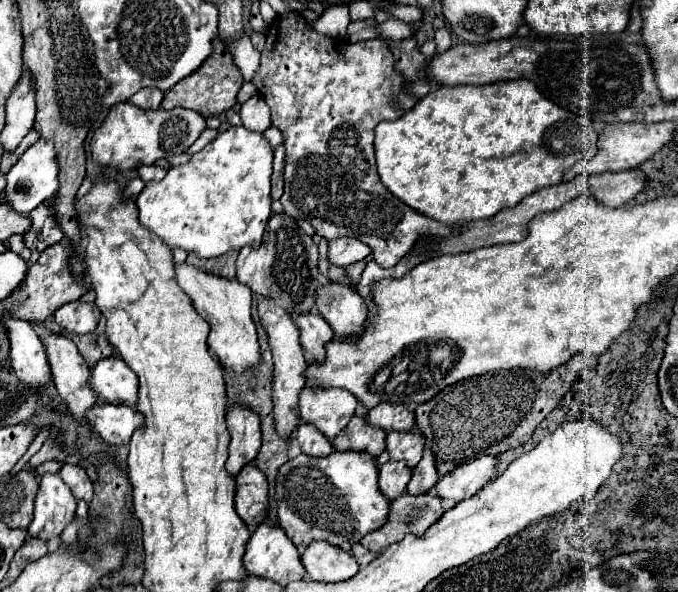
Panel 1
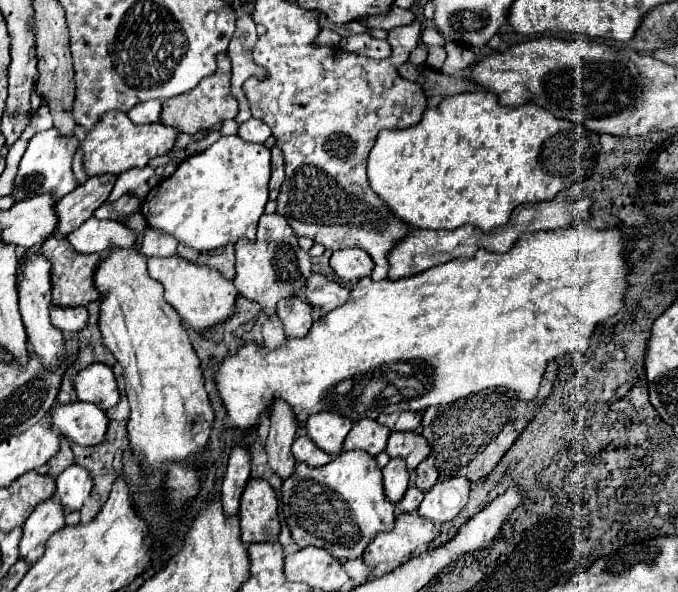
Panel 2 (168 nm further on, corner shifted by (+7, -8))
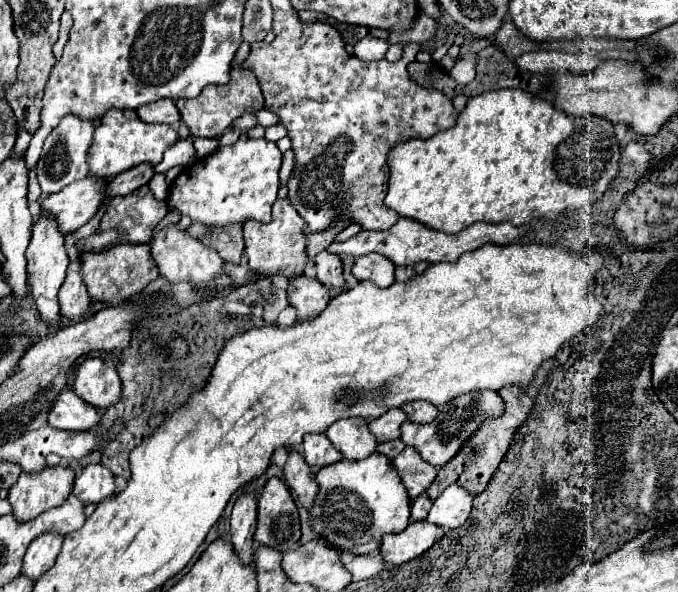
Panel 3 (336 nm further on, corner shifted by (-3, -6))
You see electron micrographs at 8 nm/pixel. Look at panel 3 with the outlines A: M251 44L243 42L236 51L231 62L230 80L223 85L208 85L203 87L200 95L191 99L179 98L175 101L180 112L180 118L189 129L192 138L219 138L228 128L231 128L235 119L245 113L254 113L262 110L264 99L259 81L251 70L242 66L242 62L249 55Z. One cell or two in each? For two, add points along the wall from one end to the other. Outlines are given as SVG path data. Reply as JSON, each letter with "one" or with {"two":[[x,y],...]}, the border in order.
{"A":"one"}

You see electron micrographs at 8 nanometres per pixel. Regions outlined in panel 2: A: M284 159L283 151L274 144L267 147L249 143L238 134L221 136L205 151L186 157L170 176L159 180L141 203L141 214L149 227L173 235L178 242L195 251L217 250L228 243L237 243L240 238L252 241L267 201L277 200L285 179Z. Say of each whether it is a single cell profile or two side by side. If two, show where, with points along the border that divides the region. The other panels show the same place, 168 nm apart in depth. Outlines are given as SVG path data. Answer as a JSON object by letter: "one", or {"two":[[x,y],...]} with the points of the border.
{"A":{"two":[[270,147],[270,173],[269,198]]}}

